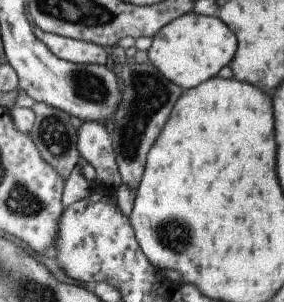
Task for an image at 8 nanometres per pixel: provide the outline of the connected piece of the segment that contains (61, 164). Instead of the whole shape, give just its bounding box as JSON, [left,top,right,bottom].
[28,102,79,182]

